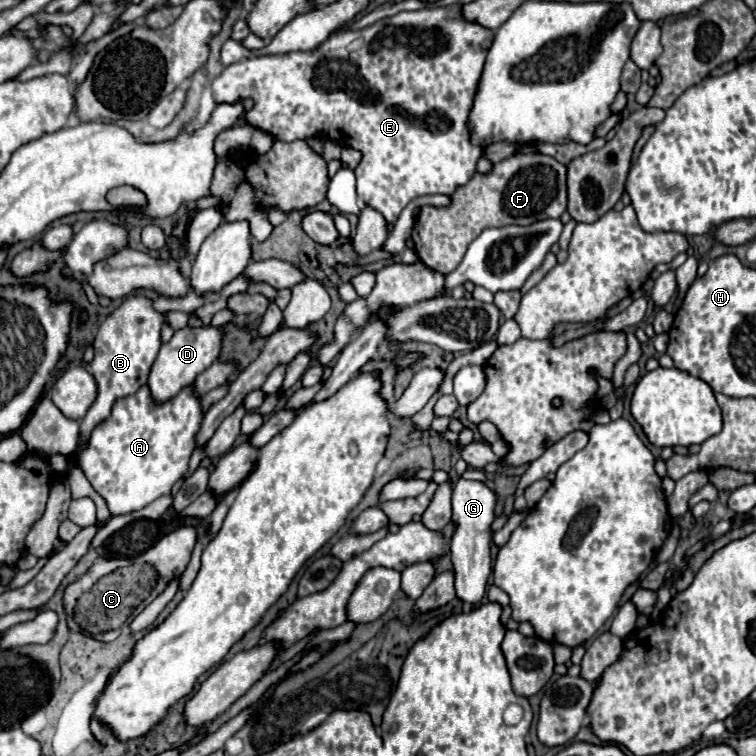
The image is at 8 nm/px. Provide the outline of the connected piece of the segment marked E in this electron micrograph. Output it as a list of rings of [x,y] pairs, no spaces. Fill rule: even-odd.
[[[460,5],[454,7],[434,7],[434,9],[420,9],[420,11],[400,11],[392,17],[380,19],[364,29],[348,31],[342,29],[328,37],[320,47],[312,51],[296,51],[290,55],[264,55],[264,57],[250,57],[242,59],[240,63],[234,63],[232,67],[226,67],[222,75],[214,81],[214,101],[216,103],[236,103],[242,99],[252,99],[254,107],[244,115],[246,123],[252,127],[258,127],[266,133],[270,133],[274,139],[292,143],[298,139],[310,139],[310,137],[330,137],[332,141],[338,141],[342,145],[354,147],[362,151],[362,163],[356,167],[356,179],[358,179],[358,197],[364,205],[376,209],[388,225],[394,225],[400,217],[400,211],[414,199],[424,195],[436,195],[436,193],[452,193],[456,187],[468,183],[468,179],[476,173],[476,161],[482,157],[482,149],[474,147],[468,139],[468,107],[472,107],[472,91],[476,91],[476,83],[480,79],[480,71],[488,53],[488,47],[492,45],[492,31],[486,27],[480,27],[476,23],[468,23],[460,17]]]

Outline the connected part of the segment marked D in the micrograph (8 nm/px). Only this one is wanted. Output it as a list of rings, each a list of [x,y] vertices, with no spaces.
[[[184,327],[184,329],[176,331],[174,337],[162,345],[162,349],[150,369],[148,387],[150,387],[152,401],[160,405],[160,403],[176,397],[186,385],[192,385],[194,379],[218,359],[220,341],[222,341],[222,333],[220,333],[220,329],[214,329],[214,327],[206,327],[206,329]]]

